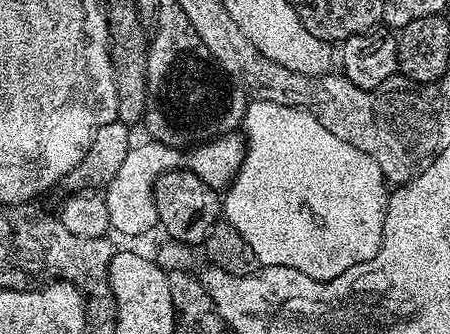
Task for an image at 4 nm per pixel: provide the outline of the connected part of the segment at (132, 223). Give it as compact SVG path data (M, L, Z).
M242 133L223 134L220 138L200 141L184 153L178 146L166 146L154 140L146 140L132 145L129 156L113 176L113 180L105 188L102 195L105 208L109 208L109 224L114 233L124 234L127 238L139 238L151 229L156 229L155 217L155 182L170 170L181 170L186 167L192 174L196 174L209 188L217 192L226 191L232 180L237 176L241 164L247 155L247 144Z

